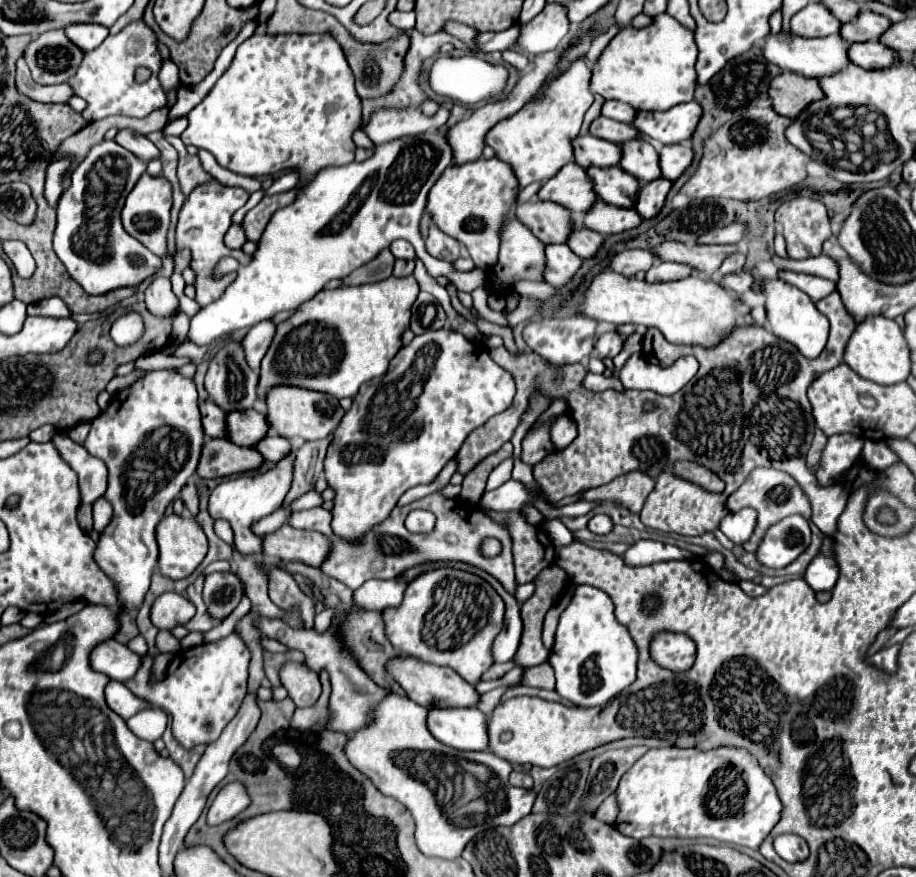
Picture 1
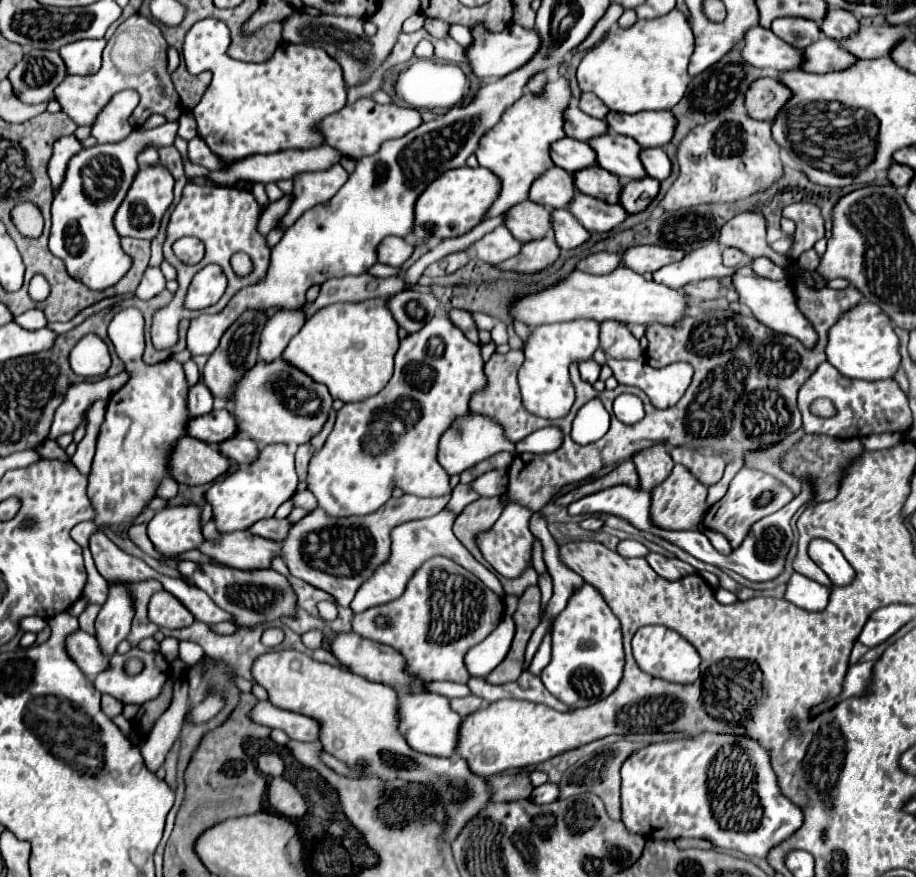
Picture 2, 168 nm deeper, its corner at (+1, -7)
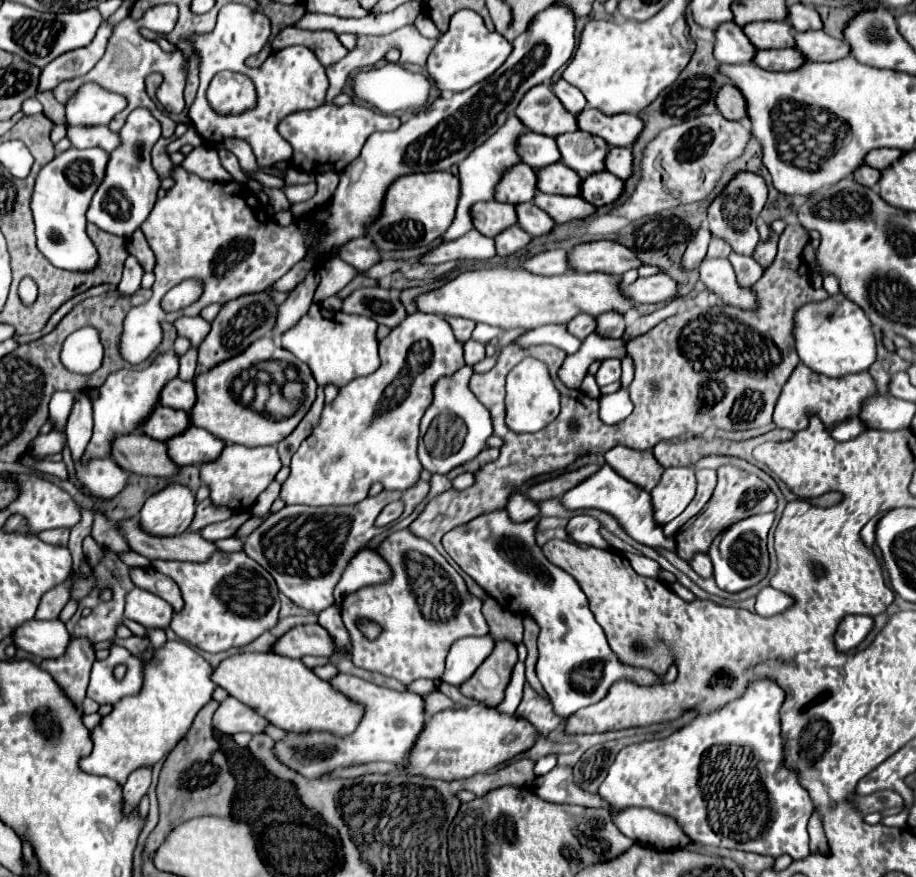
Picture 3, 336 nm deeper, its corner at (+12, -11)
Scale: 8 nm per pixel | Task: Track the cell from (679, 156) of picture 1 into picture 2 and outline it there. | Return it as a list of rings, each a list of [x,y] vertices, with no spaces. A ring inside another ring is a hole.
[[[642,148],[640,150],[640,162],[644,162],[644,170],[650,178],[664,180],[670,176],[670,160],[662,148]]]

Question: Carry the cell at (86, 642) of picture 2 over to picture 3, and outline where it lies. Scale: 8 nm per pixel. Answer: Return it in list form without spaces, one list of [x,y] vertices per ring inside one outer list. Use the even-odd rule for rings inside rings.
[[[29,620],[13,634],[15,646],[41,658],[61,658],[71,642],[71,634],[59,620]]]

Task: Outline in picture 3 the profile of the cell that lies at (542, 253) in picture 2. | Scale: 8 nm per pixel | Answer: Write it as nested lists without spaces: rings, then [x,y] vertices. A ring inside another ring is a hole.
[[[513,226],[513,228],[501,232],[501,236],[495,238],[497,254],[501,258],[507,258],[507,256],[523,250],[529,242],[531,242],[531,236],[525,230],[521,230],[521,226]]]

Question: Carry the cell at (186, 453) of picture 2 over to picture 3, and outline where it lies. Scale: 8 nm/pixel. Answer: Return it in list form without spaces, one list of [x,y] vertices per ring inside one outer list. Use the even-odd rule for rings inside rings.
[[[147,434],[117,438],[113,442],[113,460],[123,470],[141,476],[173,478],[179,474],[179,466],[167,454],[167,444]]]

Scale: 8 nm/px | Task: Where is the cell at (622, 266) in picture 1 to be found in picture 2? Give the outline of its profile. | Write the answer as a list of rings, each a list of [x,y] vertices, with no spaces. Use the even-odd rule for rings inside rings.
[[[596,252],[586,258],[582,258],[576,264],[576,270],[588,272],[588,274],[608,274],[614,268],[620,266],[620,256],[618,254],[606,254],[606,252]]]

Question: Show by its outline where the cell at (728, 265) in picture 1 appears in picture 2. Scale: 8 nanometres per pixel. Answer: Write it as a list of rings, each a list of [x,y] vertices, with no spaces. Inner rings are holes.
[[[724,248],[724,254],[722,254],[722,258],[724,258],[724,264],[726,264],[726,266],[734,268],[734,266],[738,266],[738,264],[742,262],[744,254],[742,254],[738,248]]]

